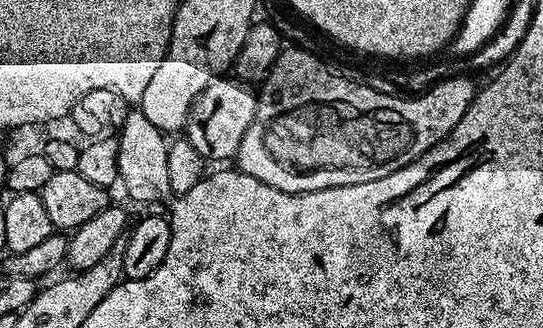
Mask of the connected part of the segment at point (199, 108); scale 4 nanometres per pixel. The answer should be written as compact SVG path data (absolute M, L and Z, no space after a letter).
M219 77L205 84L198 91L194 103L189 104L190 115L186 119L184 136L190 142L195 156L203 160L233 160L240 149L240 141L244 141L244 133L248 133L248 125L258 118L258 95L249 86L230 77Z

